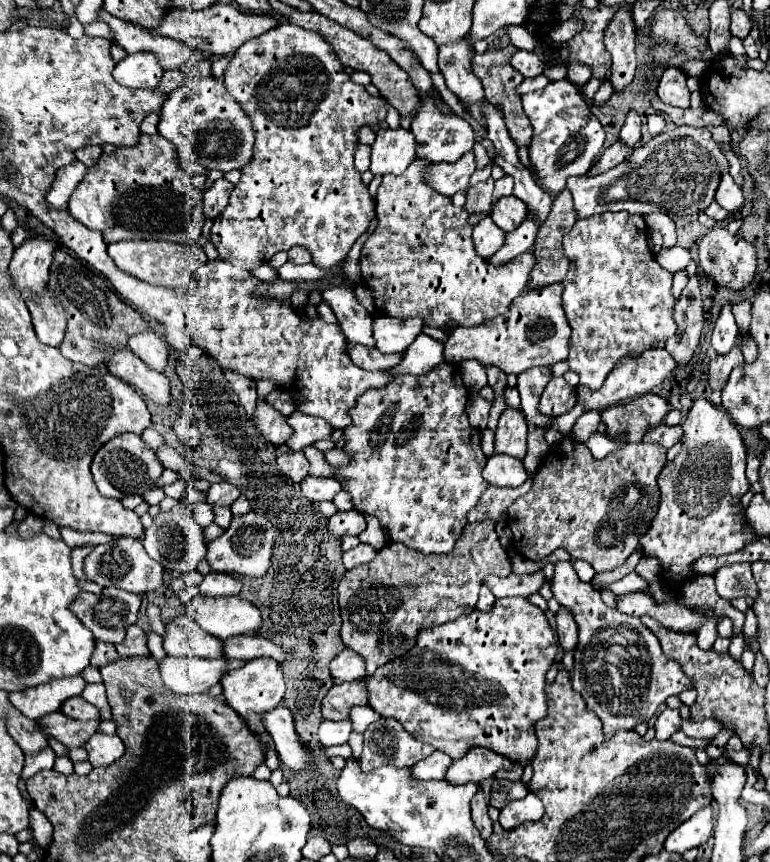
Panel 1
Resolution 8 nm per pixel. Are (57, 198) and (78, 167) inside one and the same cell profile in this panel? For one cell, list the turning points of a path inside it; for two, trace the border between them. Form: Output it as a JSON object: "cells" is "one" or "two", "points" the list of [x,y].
{"cells":"one","points":[[64,182]]}

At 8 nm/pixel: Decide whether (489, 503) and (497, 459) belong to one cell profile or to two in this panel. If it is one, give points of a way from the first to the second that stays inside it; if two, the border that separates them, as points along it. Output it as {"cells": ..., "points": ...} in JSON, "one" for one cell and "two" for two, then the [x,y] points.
{"cells":"two","points":[[491,485],[495,487],[515,488],[524,484],[524,482],[529,478],[529,475]]}

